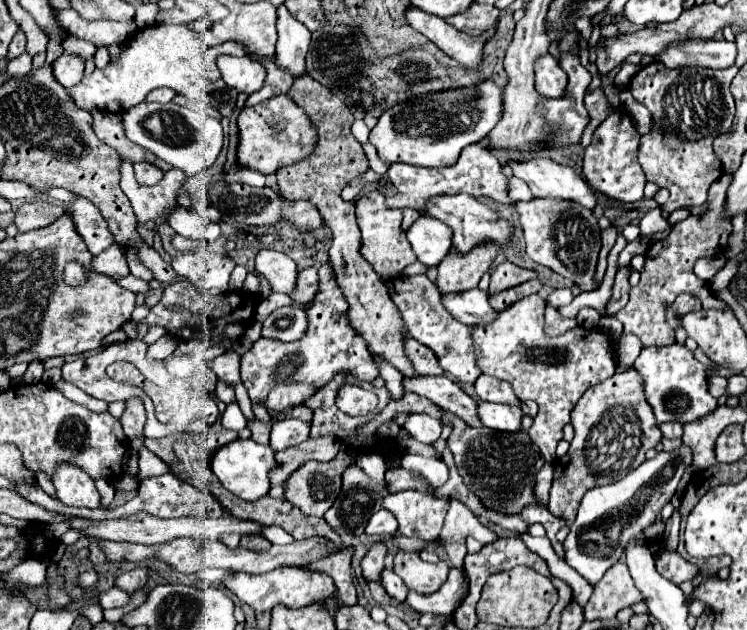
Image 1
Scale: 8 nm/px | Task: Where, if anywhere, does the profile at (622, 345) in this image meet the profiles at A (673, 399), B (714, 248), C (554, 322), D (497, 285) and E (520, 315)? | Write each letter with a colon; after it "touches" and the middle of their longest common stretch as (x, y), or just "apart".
A: touches (637, 357)
B: touches (636, 336)
C: apart
D: apart
E: touches (615, 355)

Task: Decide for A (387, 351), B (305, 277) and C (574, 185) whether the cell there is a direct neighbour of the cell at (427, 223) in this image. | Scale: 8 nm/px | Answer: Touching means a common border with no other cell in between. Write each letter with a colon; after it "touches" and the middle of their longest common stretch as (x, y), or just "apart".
A: apart
B: apart
C: apart

